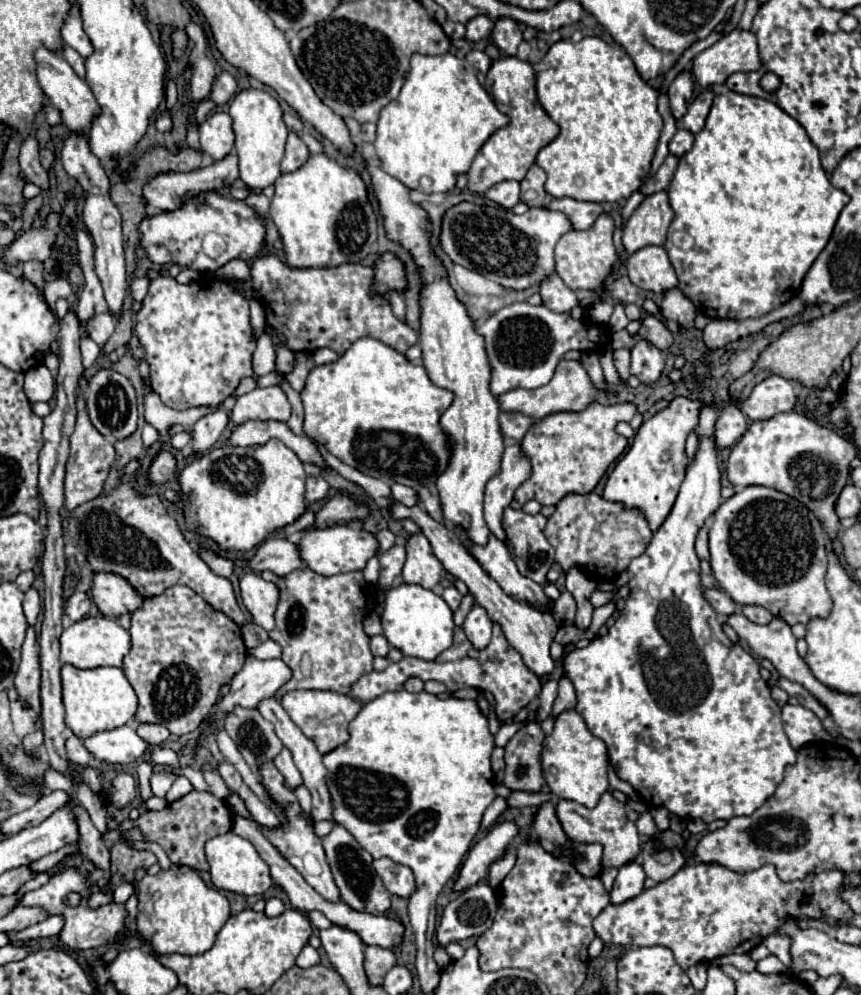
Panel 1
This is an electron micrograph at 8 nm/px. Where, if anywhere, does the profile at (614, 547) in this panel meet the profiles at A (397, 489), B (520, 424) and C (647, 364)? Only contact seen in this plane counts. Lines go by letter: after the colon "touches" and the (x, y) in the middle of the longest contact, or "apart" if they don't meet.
A: apart
B: apart
C: apart

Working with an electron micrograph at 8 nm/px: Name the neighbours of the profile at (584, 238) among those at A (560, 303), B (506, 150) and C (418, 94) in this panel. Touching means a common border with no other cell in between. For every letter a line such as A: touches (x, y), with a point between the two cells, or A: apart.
A: touches (564, 283)
B: apart
C: apart

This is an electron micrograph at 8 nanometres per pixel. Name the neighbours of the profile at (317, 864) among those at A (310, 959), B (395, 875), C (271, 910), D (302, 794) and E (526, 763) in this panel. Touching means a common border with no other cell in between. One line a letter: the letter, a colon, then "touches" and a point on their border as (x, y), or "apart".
A: apart
B: apart
C: apart
D: touches (300, 807)
E: apart

